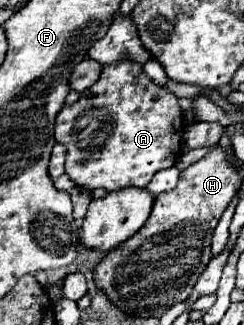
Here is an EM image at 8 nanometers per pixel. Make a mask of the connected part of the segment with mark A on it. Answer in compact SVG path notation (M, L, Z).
M133 61L105 65L99 81L83 91L77 103L65 105L55 121L55 139L67 147L65 173L89 191L145 187L159 169L175 165L181 137L183 115L177 97L157 87Z

